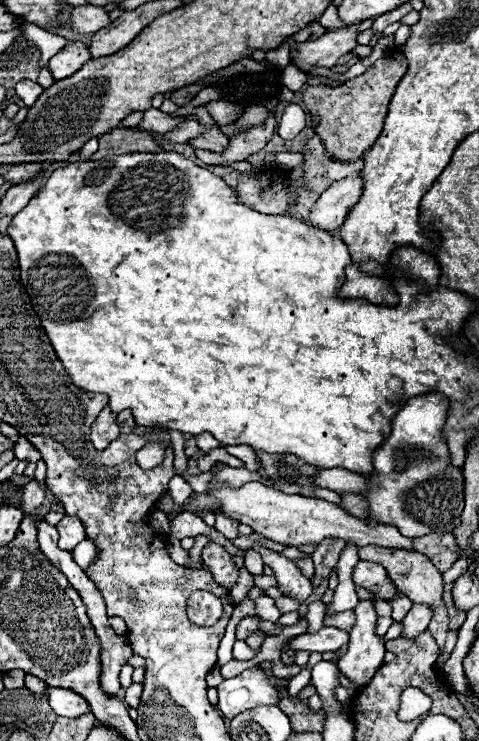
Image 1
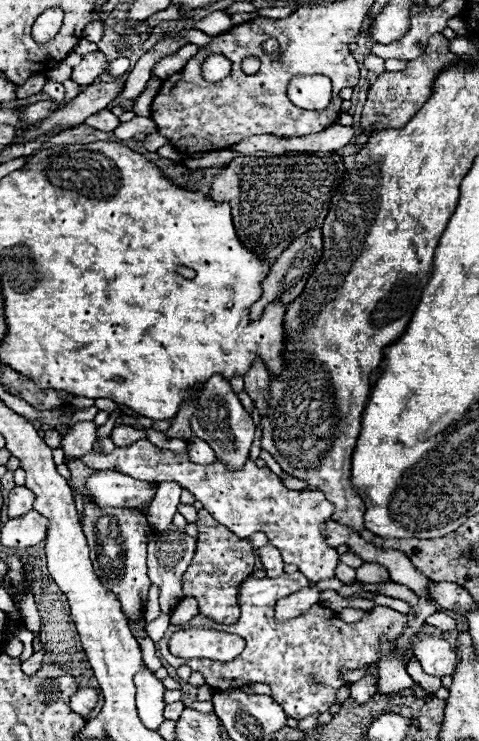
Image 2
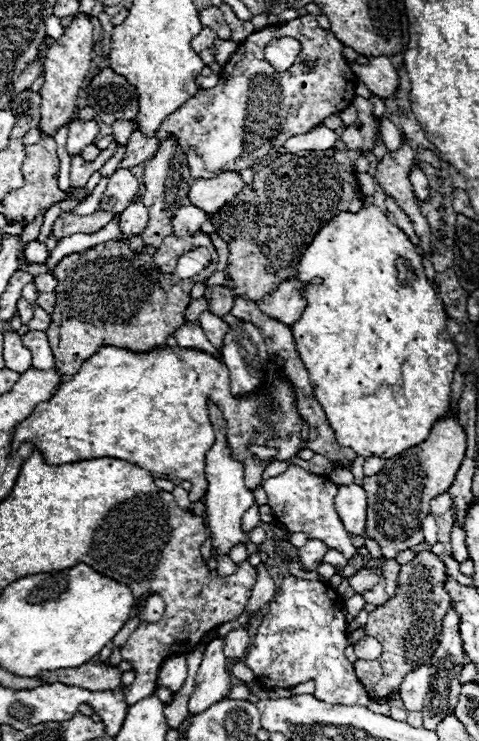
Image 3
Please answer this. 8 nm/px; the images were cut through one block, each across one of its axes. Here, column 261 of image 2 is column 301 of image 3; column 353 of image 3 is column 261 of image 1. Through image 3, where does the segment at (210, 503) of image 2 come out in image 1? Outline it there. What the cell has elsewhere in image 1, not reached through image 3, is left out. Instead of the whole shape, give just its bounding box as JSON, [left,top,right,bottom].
[252,544,312,602]

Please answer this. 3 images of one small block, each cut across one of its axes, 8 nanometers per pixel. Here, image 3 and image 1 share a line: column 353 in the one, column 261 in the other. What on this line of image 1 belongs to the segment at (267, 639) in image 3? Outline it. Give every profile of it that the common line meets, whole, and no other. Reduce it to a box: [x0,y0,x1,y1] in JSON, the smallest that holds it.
[218,664,282,718]

